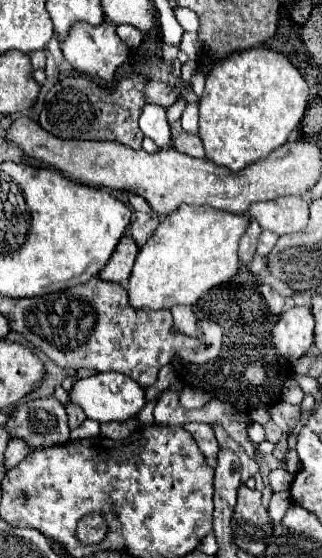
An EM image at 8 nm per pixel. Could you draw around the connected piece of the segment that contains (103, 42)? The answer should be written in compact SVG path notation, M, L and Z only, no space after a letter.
M77 22L69 28L67 36L63 40L59 40L59 44L61 44L63 56L73 64L73 68L77 68L89 76L97 76L107 86L113 84L117 66L121 66L129 56L129 48L117 36L115 26L109 22L101 22L99 26L93 26L87 22Z

